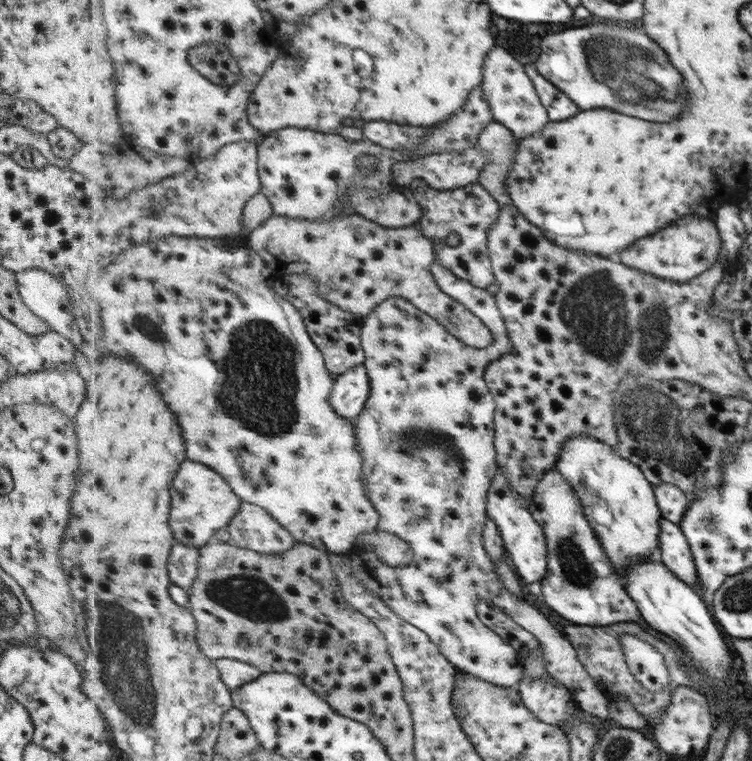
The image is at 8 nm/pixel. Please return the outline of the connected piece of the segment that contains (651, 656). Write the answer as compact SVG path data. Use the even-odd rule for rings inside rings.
M634 634L620 636L631 672L650 691L659 693L670 683L665 657L652 644Z

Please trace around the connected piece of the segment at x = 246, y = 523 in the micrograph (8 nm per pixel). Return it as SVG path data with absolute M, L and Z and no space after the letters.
M241 502L237 516L228 526L231 542L255 552L281 555L296 546L296 537L264 508Z

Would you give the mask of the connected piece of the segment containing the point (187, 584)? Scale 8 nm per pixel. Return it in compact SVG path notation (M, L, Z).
M176 542L169 558L168 572L173 584L190 589L199 575L201 547Z

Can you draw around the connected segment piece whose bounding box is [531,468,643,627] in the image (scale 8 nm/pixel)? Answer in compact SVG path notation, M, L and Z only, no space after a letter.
M557 469L548 470L539 481L531 500L532 515L544 528L548 540L549 572L542 580L542 595L546 604L566 620L577 625L606 627L619 622L642 622L642 614L637 603L627 592L617 571L608 562L604 545L601 544L596 529L587 520L584 505L569 481Z

